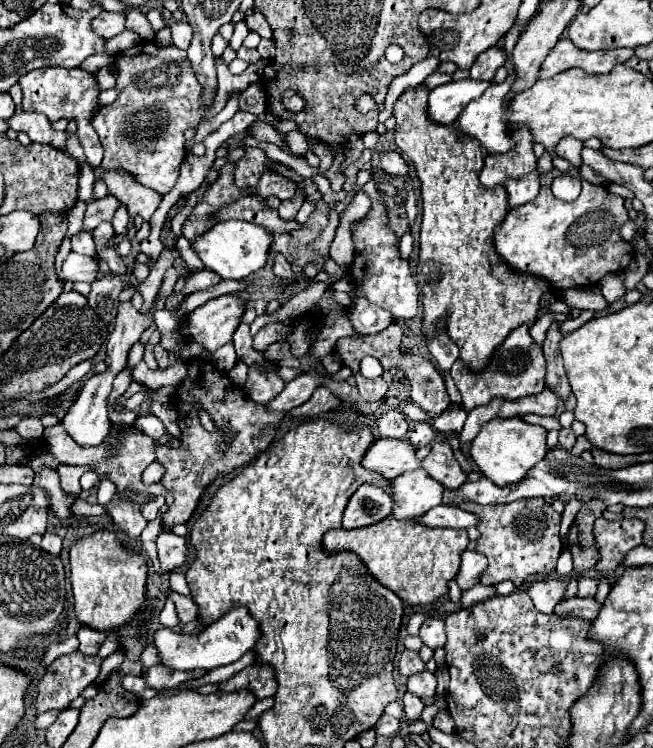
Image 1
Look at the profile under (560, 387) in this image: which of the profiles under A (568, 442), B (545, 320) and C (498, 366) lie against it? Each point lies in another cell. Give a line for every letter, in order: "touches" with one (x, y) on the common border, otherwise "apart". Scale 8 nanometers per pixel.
A: apart
B: touches (547, 332)
C: touches (545, 365)

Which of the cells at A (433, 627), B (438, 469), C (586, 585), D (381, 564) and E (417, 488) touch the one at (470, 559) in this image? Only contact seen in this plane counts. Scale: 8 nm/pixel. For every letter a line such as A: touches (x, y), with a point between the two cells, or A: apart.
A: apart
B: apart
C: apart
D: touches (460, 563)
E: apart

